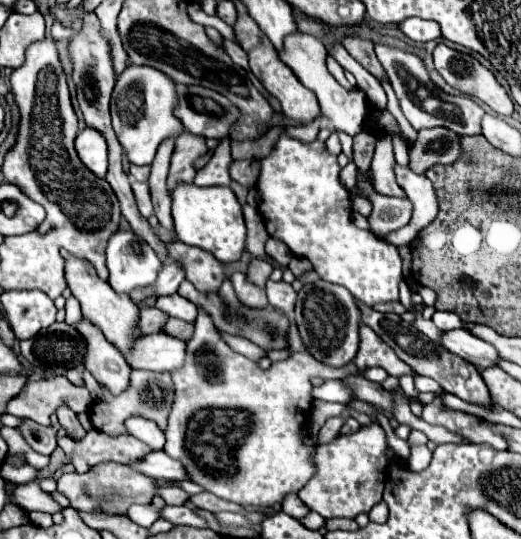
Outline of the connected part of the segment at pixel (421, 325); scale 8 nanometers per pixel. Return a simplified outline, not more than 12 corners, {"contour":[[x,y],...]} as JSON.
{"contour":[[416,313],[416,325],[428,339],[436,341],[440,329],[432,321],[422,319]]}

